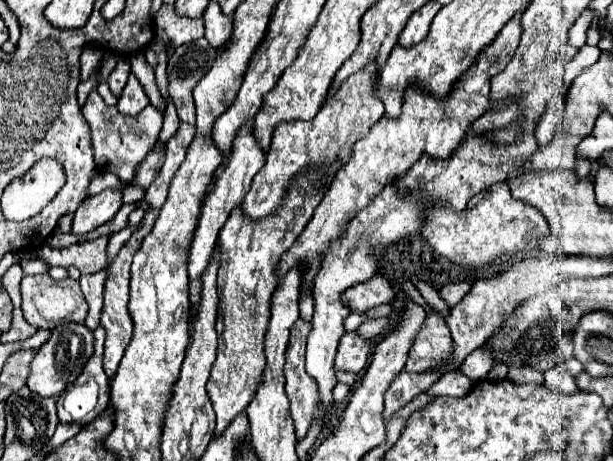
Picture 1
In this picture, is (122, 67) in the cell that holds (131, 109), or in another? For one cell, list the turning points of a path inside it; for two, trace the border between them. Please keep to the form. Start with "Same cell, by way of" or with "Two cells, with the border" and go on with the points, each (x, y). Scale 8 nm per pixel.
Two cells, with the border (118, 99), (121, 97), (123, 88), (125, 88), (126, 86), (128, 77), (132, 73)

